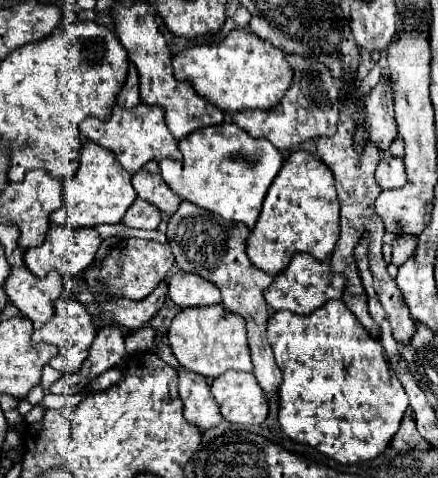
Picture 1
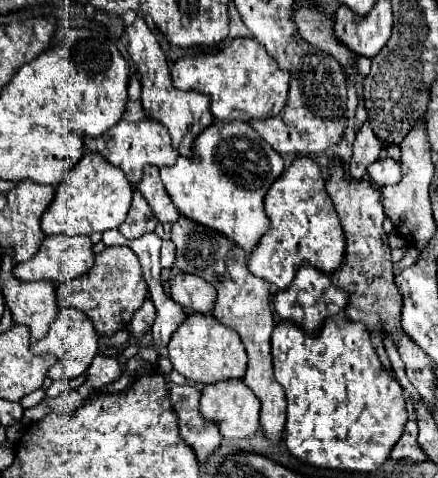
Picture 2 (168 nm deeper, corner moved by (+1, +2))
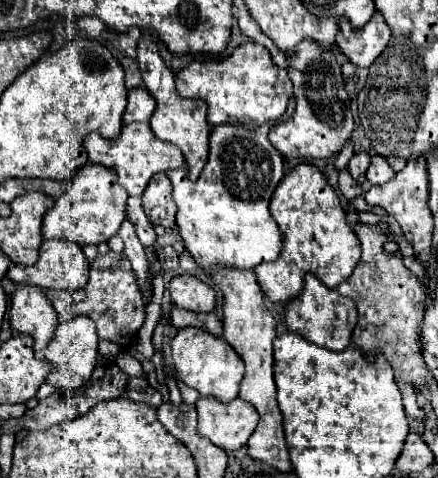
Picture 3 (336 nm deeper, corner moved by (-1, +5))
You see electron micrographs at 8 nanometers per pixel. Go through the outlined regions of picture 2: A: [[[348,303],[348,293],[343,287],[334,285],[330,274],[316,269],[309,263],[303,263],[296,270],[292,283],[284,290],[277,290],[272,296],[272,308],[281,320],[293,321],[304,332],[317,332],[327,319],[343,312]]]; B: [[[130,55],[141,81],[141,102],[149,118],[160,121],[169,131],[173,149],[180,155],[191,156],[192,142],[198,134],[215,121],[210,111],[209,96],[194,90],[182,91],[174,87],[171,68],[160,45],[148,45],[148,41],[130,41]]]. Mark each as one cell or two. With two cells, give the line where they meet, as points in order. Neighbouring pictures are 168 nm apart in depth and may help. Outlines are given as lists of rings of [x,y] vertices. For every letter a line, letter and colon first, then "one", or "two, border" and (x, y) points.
A: one
B: one

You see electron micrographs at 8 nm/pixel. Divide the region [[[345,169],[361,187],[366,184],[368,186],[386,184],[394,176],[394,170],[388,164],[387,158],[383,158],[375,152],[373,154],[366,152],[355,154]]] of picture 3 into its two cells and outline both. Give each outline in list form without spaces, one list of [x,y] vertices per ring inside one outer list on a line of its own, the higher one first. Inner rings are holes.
[[[361,152],[352,156],[350,162],[345,167],[349,171],[350,177],[353,178],[361,187],[367,184],[366,170],[370,164],[370,153]]]
[[[373,152],[370,158],[370,164],[366,170],[368,186],[386,184],[393,176],[394,170],[392,170],[390,164],[388,164],[387,158],[383,158]]]

